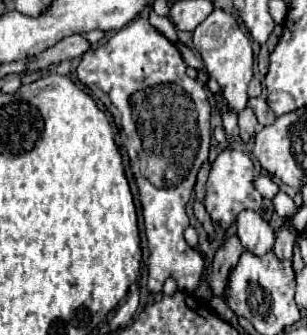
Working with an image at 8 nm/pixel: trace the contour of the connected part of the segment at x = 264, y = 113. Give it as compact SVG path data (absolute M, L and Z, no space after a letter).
M250 98L248 100L248 106L254 110L254 114L258 118L258 128L270 126L276 120L276 114L270 110L270 106L266 104L264 98Z

